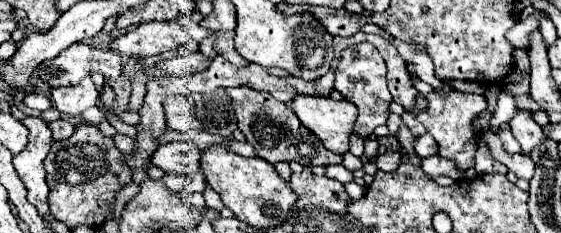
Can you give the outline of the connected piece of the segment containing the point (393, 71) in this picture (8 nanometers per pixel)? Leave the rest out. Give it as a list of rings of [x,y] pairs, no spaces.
[[[358,32],[352,38],[354,38],[354,42],[348,40],[348,38],[336,36],[334,38],[334,50],[344,50],[346,46],[352,46],[352,44],[358,44],[358,42],[372,42],[378,48],[378,52],[382,54],[382,58],[386,60],[388,90],[394,98],[394,102],[402,104],[406,110],[412,110],[414,98],[416,98],[416,88],[412,86],[412,78],[408,74],[408,66],[406,66],[402,54],[388,40],[384,40],[378,34]]]

